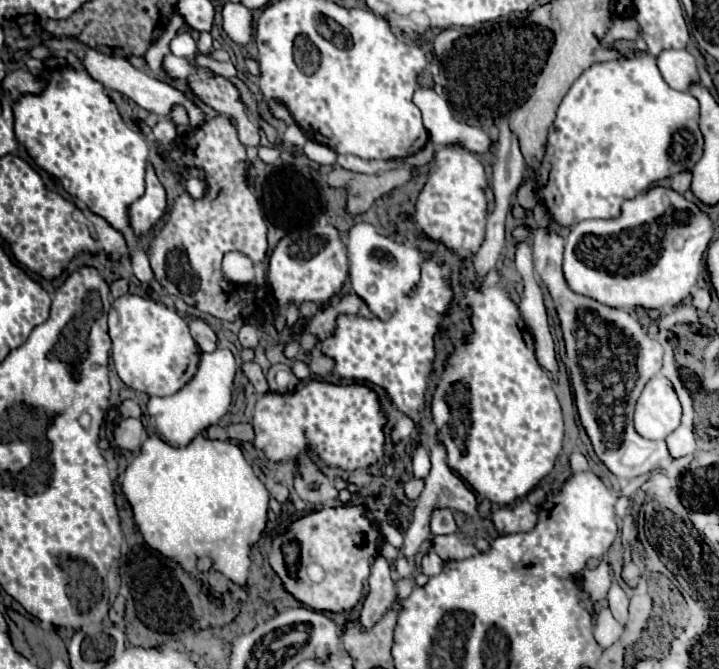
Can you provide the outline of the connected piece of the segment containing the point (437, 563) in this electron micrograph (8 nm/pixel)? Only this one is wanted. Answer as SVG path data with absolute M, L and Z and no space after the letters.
M426 552L422 556L422 572L426 576L436 576L440 570L442 570L442 558L436 554L436 552Z

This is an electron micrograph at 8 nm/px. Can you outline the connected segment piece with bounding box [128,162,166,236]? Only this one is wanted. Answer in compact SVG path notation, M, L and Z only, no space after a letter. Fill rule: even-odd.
M146 164L146 192L128 206L130 226L136 236L148 234L166 212L166 190L156 178L152 164Z

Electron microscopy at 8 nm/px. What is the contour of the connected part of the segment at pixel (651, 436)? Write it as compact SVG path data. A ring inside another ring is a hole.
M662 374L654 376L636 402L636 432L648 440L664 440L680 426L680 418L682 406L672 382Z

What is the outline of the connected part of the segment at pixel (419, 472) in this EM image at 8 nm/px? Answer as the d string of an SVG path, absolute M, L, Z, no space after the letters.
M416 446L412 474L414 474L414 478L424 480L428 476L428 472L430 472L430 456L428 456L428 450L424 446Z

